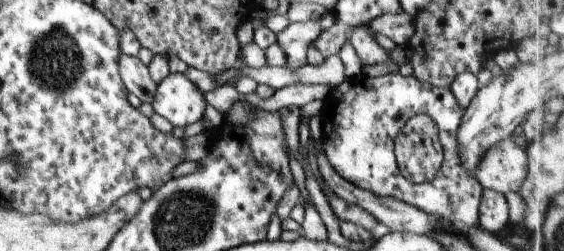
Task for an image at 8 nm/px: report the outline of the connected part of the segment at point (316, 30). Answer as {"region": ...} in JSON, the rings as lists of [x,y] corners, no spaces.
{"region":[[[320,21],[290,23],[284,31],[276,34],[278,45],[284,49],[286,67],[292,71],[307,64],[308,47],[321,34]]]}

